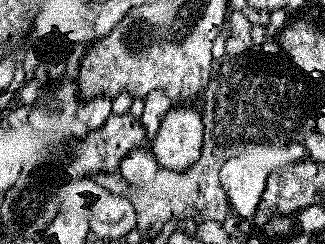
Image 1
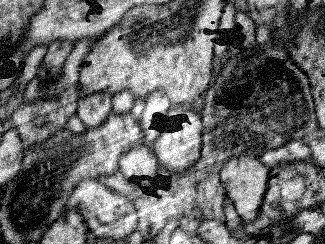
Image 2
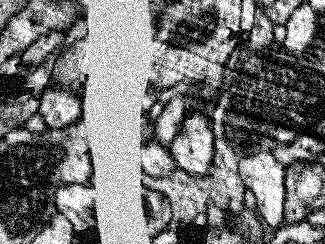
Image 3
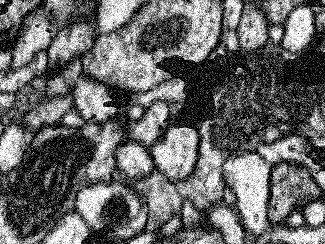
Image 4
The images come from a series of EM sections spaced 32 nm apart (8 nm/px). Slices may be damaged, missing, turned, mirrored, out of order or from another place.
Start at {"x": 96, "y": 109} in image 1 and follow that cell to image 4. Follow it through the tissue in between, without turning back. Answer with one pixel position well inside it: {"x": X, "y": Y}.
{"x": 96, "y": 104}

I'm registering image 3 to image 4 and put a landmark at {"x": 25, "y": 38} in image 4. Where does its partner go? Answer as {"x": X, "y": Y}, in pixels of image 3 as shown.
{"x": 5, "y": 40}

